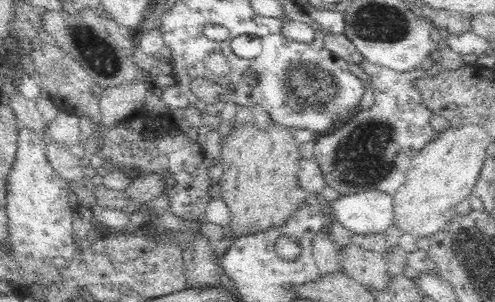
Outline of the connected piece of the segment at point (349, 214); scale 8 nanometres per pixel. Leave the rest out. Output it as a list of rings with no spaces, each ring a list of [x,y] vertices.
[[[383,191],[341,195],[331,204],[337,222],[352,234],[385,233],[394,222],[393,198]]]

